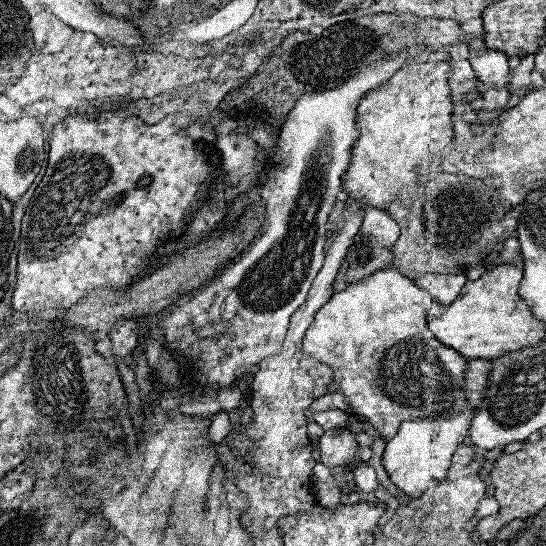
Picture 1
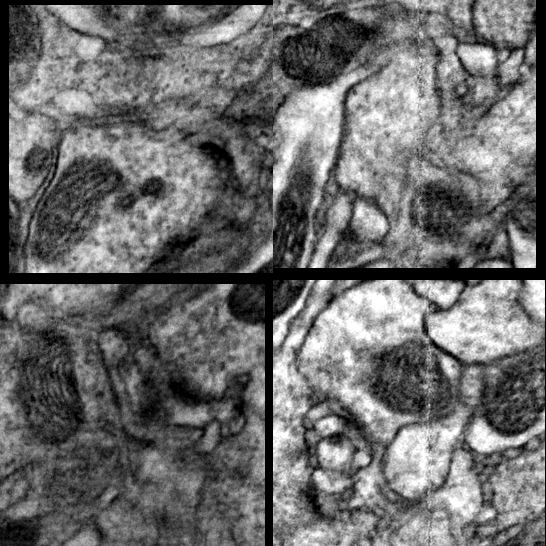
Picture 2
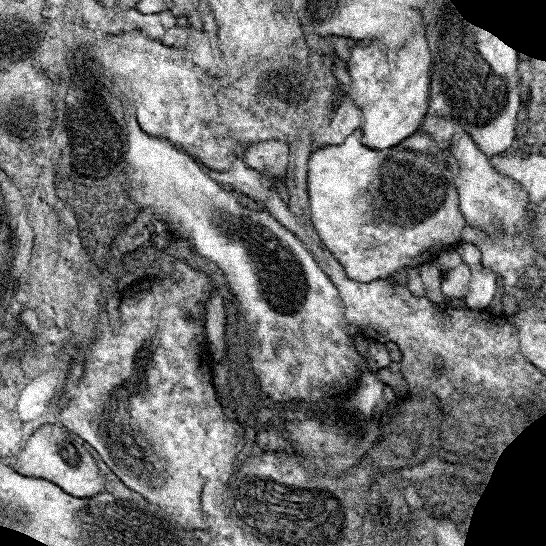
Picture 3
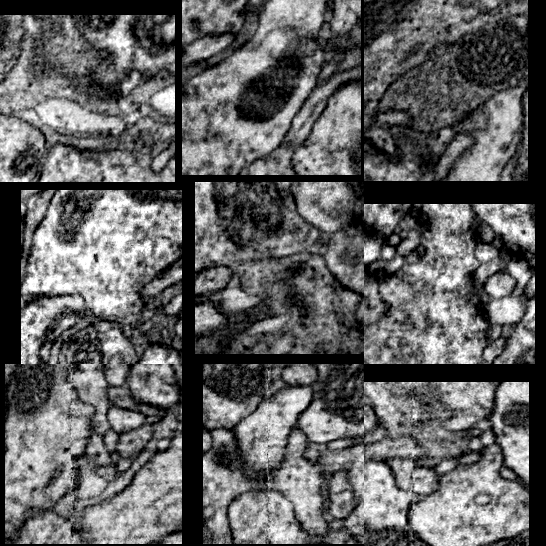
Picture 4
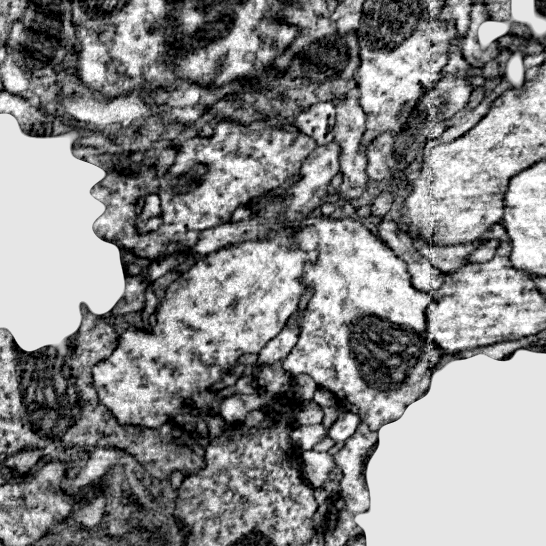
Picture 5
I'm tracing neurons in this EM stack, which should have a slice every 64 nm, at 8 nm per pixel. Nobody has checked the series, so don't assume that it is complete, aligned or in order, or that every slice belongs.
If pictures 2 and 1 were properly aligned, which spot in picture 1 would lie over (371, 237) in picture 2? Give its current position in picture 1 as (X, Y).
(382, 243)

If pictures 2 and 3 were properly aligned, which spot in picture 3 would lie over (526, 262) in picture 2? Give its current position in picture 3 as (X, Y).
(366, 26)

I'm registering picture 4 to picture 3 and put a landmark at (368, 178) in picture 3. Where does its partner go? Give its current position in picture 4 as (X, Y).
(378, 525)

